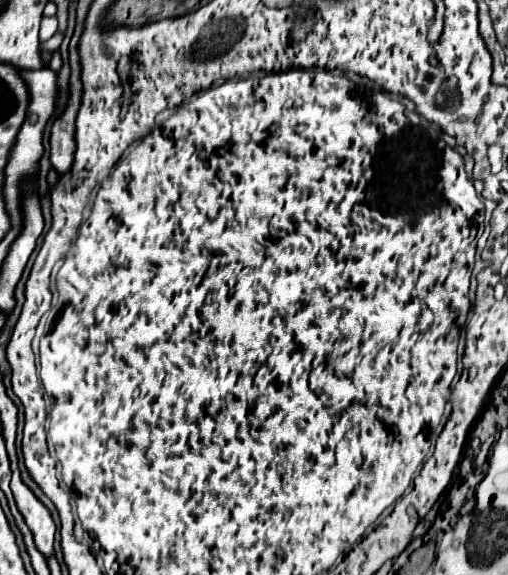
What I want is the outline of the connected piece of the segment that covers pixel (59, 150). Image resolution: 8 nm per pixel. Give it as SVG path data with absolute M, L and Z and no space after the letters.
M81 77L71 85L71 97L65 113L53 123L51 129L51 165L59 175L71 171L71 161L75 161L75 113L79 111L83 95Z

